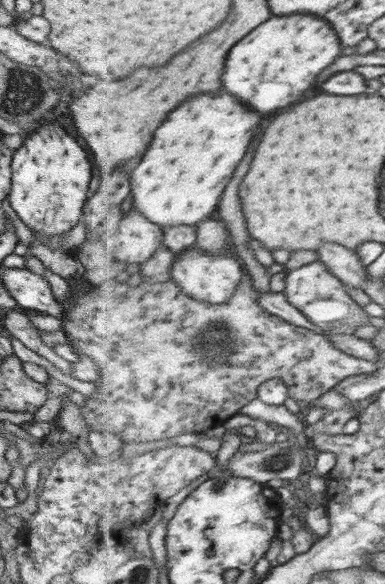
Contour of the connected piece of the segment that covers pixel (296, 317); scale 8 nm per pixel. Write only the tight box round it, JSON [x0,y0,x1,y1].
[259,292,325,334]

